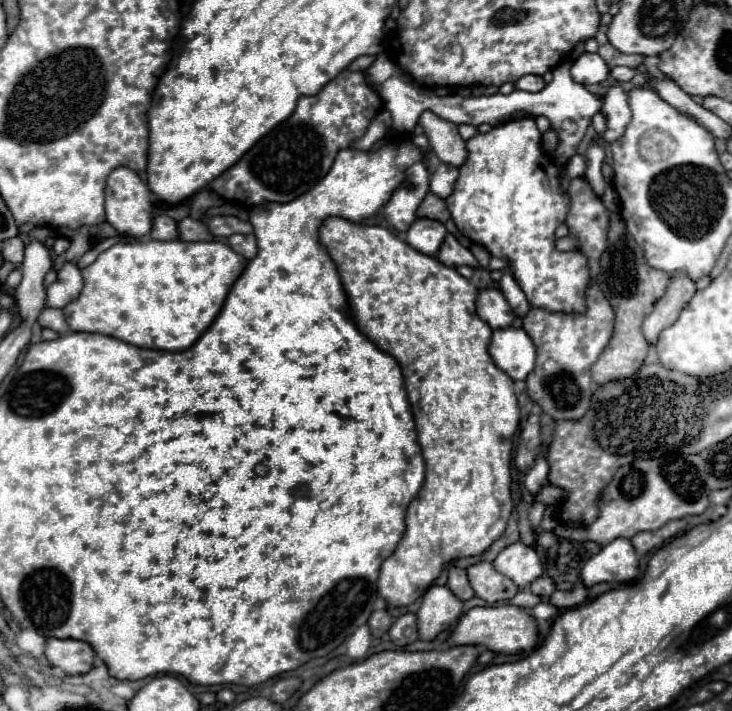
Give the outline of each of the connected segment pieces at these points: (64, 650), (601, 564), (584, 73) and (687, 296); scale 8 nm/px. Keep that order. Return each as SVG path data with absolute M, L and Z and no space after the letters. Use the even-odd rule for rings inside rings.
M49 638L45 658L51 666L61 668L65 674L85 674L93 668L95 652L81 640L59 640Z
M617 538L593 554L581 568L587 588L599 582L631 582L639 574L639 558L627 538Z
M583 52L571 66L571 78L579 84L599 84L609 76L609 68L599 54Z
M677 274L671 280L665 296L655 304L653 312L643 322L643 334L649 344L657 344L661 330L669 328L669 324L677 320L679 312L693 298L693 294L695 294L695 282L689 280L687 276Z

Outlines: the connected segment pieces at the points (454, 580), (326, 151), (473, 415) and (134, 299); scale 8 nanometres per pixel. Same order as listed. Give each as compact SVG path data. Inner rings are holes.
M449 568L449 584L447 586L459 600L469 600L475 596L473 588L469 586L467 572L461 568Z
M343 70L315 96L301 96L289 120L273 128L245 156L217 176L209 188L229 202L257 206L263 202L291 202L313 188L331 168L339 150L359 140L373 116L383 108L383 100L369 88L363 72Z
M327 218L319 228L319 238L341 274L359 330L383 352L393 356L403 370L405 390L425 458L425 484L407 508L407 532L397 550L383 562L377 582L379 596L391 608L409 606L441 576L449 562L481 556L505 532L513 510L511 450L513 436L520 426L520 408L513 392L513 380L499 370L489 356L493 330L477 316L477 288L467 278L437 258L417 252L381 226Z
M117 242L103 250L91 266L83 268L85 286L79 298L65 306L65 320L73 332L97 332L119 338L137 348L181 352L191 348L213 324L245 264L247 260L223 242Z

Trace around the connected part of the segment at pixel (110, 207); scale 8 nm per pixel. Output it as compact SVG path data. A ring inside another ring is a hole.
M115 168L107 178L107 190L105 190L105 212L107 222L127 238L141 240L147 236L153 228L153 212L151 212L151 192L147 184L137 176L137 172L129 168Z

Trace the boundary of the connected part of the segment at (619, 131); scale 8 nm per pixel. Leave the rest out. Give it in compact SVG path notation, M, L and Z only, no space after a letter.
M611 86L607 96L603 98L603 108L601 108L605 120L607 120L607 130L603 132L605 142L619 140L631 120L631 110L627 102L627 92L621 86Z

